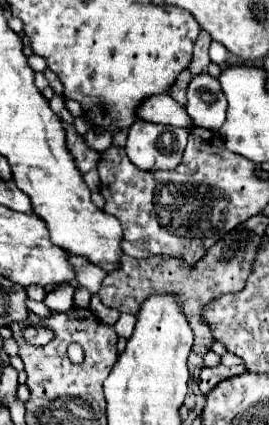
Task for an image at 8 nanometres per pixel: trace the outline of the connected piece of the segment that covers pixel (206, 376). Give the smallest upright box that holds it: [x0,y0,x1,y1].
[199,363,247,393]

